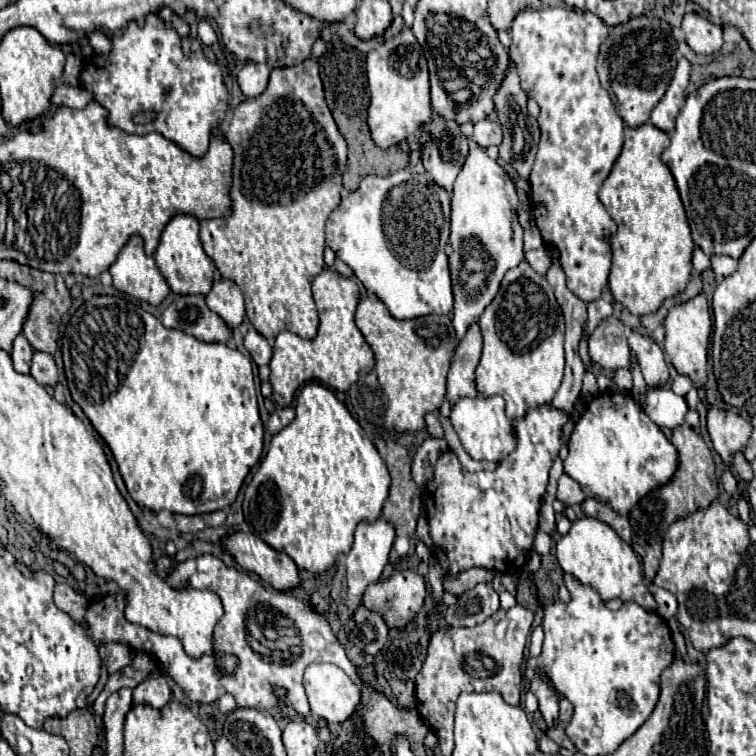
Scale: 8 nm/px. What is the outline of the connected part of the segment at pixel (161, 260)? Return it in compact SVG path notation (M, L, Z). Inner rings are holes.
M175 215L159 241L155 251L155 263L161 275L167 279L173 293L199 293L207 295L213 285L215 263L205 255L201 239L199 239L199 221L193 215Z

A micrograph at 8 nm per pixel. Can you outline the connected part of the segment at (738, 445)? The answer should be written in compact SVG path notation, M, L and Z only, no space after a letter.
M709 407L707 411L707 431L711 435L715 451L721 455L723 463L729 467L733 461L733 453L739 453L745 449L753 425L737 415L731 409L719 409Z

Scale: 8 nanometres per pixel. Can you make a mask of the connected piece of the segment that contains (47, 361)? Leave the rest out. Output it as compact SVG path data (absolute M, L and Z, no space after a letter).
M35 351L35 355L33 355L31 375L35 377L37 383L47 385L47 387L55 387L57 381L59 381L53 357L49 353L41 353L41 351Z

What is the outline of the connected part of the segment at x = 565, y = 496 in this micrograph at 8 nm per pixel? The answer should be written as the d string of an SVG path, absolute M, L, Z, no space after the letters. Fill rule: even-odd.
M561 475L559 487L557 487L557 499L563 501L567 507L571 507L571 505L583 503L585 495L583 495L583 491L575 479L571 479L569 475Z

